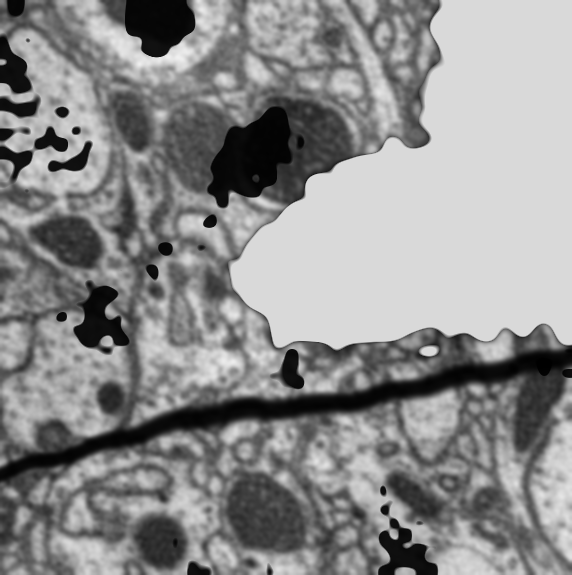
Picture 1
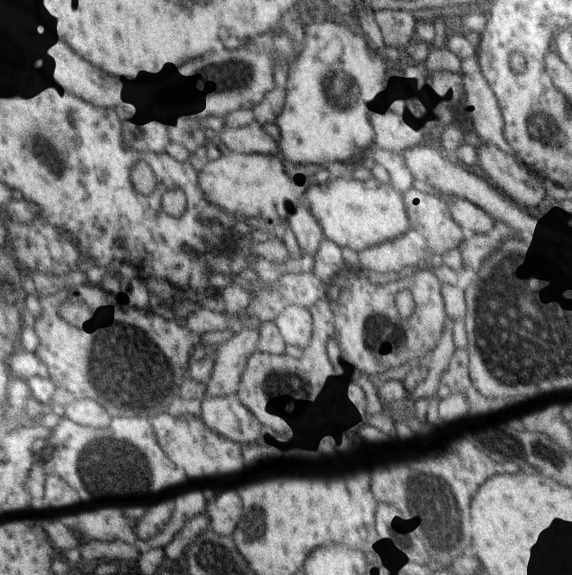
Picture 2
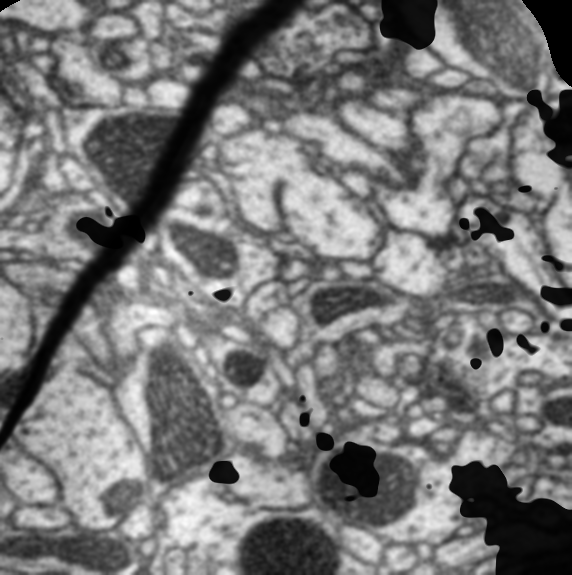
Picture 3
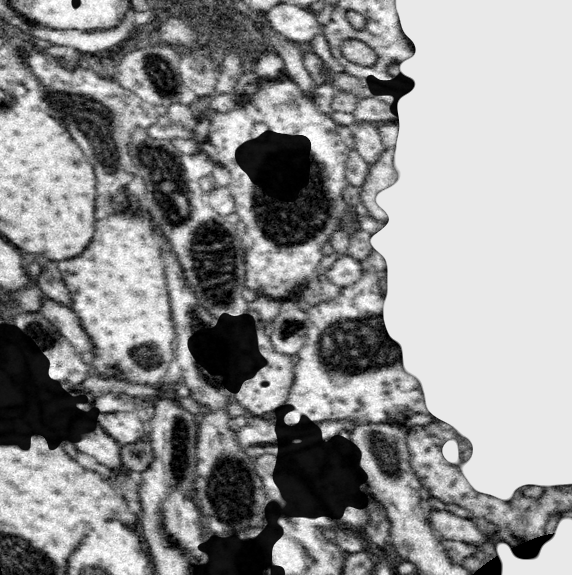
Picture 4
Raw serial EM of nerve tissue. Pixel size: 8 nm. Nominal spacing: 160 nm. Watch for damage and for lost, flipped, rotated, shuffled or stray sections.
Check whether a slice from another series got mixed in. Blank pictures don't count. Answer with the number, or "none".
none

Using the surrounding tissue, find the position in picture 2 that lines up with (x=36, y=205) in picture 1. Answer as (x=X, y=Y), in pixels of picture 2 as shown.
(x=476, y=555)

